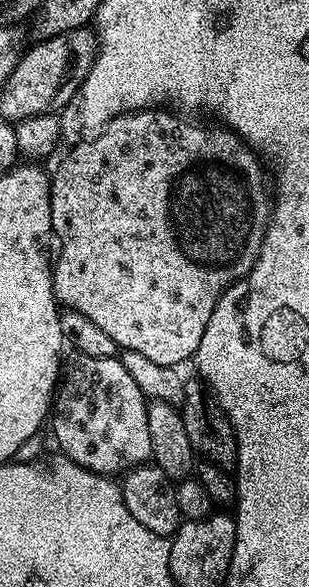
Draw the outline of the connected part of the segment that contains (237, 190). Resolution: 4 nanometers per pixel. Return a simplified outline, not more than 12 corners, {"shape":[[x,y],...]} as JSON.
{"shape":[[129,111],[52,171],[54,298],[193,360],[272,214],[225,125]]}

